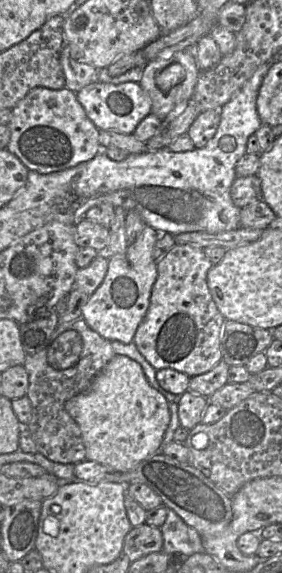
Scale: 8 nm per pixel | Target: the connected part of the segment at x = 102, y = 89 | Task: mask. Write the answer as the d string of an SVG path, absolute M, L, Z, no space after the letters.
M97 81L78 91L76 97L88 118L100 131L133 134L139 122L151 112L149 97L137 82L111 84Z

